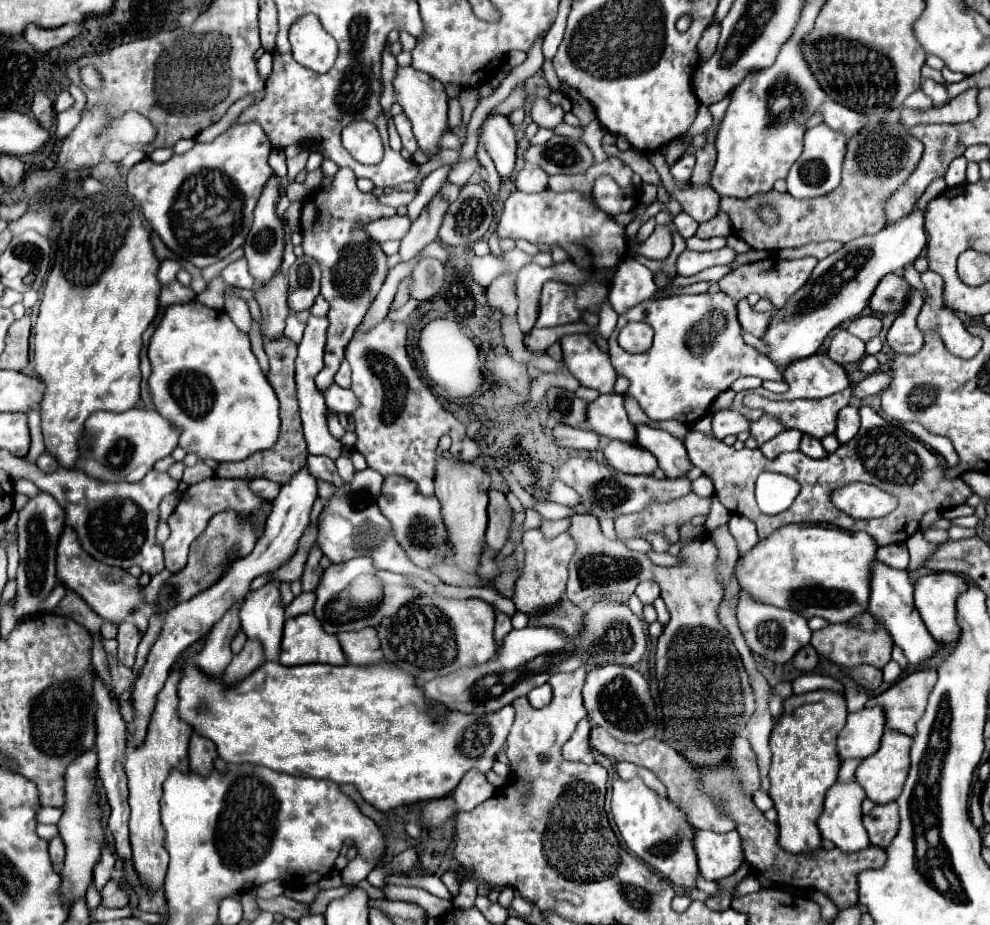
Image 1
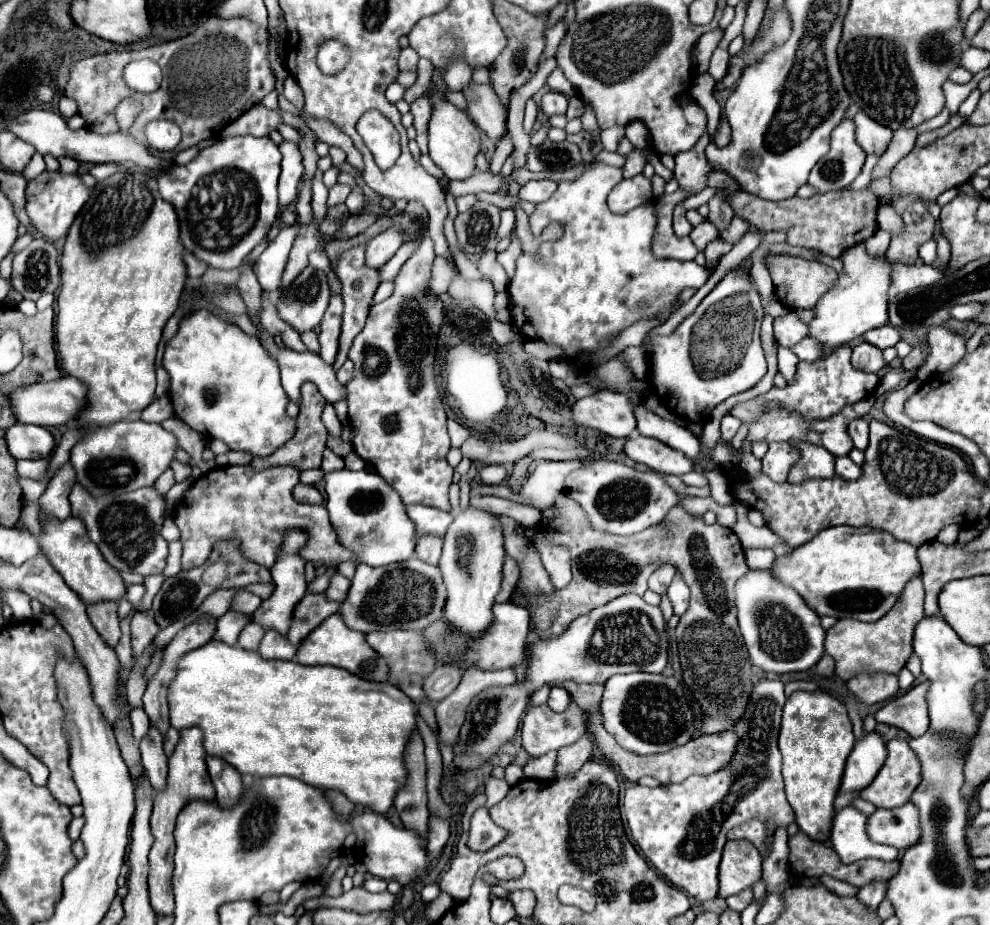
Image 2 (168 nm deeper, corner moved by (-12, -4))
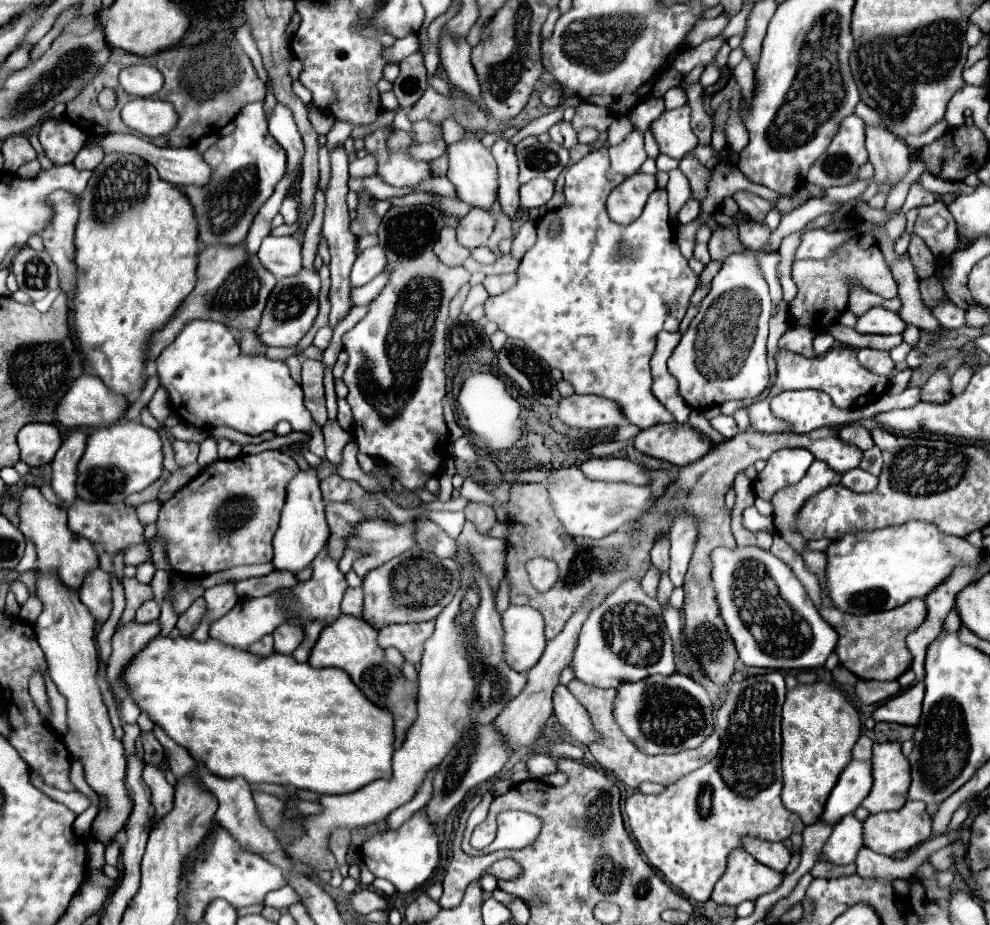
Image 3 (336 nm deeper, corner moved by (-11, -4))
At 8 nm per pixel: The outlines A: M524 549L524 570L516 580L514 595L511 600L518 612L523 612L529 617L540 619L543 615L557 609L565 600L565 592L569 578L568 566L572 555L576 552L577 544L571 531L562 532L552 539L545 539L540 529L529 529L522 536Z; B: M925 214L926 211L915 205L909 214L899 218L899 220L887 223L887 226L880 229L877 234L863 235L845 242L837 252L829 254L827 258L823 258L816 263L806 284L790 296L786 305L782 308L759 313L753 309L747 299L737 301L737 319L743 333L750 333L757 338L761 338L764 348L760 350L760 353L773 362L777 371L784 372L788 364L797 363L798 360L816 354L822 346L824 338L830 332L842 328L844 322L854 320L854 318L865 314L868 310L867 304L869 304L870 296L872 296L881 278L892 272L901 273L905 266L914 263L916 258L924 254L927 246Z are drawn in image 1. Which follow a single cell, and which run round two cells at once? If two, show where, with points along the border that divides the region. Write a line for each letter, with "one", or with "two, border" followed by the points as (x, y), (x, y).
A: one
B: two, border (773, 311), (767, 324), (761, 337)

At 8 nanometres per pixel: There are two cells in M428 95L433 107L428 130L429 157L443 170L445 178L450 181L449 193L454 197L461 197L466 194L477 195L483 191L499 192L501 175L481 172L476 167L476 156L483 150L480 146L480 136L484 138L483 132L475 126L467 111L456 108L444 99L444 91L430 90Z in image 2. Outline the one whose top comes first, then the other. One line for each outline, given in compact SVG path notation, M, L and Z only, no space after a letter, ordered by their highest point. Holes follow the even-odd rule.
M430 90L428 92L433 107L429 122L429 157L443 170L449 181L468 181L476 175L476 156L483 150L480 146L480 136L483 132L471 120L467 111L456 108L444 99L444 91Z
M476 172L468 181L450 181L449 193L454 197L461 197L466 194L477 195L479 192L496 193L499 192L502 181L501 175L492 174L491 172Z

